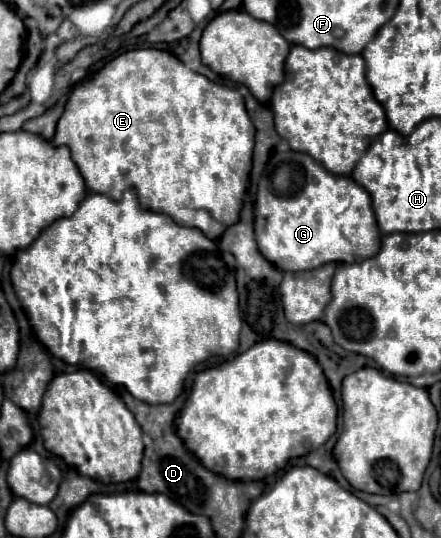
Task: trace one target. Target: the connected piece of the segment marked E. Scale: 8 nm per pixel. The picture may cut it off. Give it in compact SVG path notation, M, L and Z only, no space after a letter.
M133 49L133 51L125 51L121 55L117 55L115 59L107 61L95 75L85 77L81 81L75 83L67 103L65 103L65 111L57 123L57 131L53 137L53 145L55 147L69 147L73 161L77 163L83 179L85 179L85 187L87 191L95 191L95 193L103 193L103 195L111 195L117 193L117 189L125 191L125 189L137 189L139 195L139 203L145 209L151 211L159 211L165 213L169 217L173 217L173 221L177 221L179 225L185 227L195 227L199 231L205 233L205 237L209 239L219 239L221 233L233 225L239 219L239 211L243 205L243 199L247 191L249 171L252 168L253 155L253 137L255 137L255 127L251 117L247 115L243 97L237 89L219 85L209 81L205 75L199 75L191 69L187 69L175 55L167 53L167 51L159 51L159 49Z

